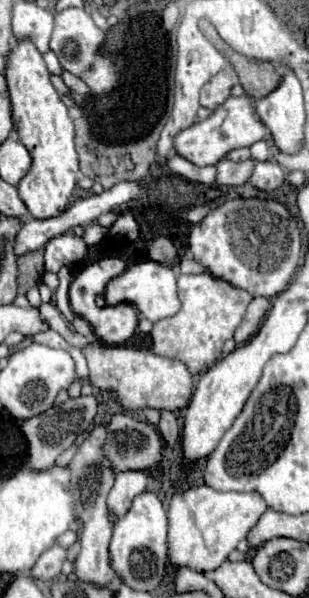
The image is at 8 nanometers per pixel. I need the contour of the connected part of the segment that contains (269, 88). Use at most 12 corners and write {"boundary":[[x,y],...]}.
{"boundary":[[208,21],[204,35],[236,69],[248,97],[262,99],[280,85],[272,63],[232,51]]}

